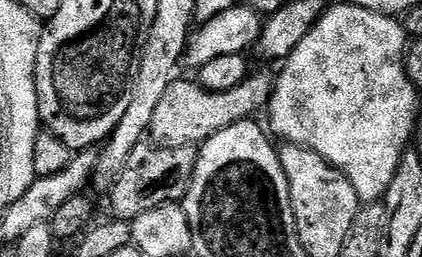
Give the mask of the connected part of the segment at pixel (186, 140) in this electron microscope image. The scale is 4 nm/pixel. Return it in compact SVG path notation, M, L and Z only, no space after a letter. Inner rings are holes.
M249 73L248 79L238 88L230 88L228 92L210 92L202 88L199 81L183 82L177 80L166 88L166 96L154 108L154 120L148 125L151 141L166 148L182 148L202 144L210 136L222 132L222 128L230 128L235 122L247 122L256 113L267 107L272 98L273 75Z

